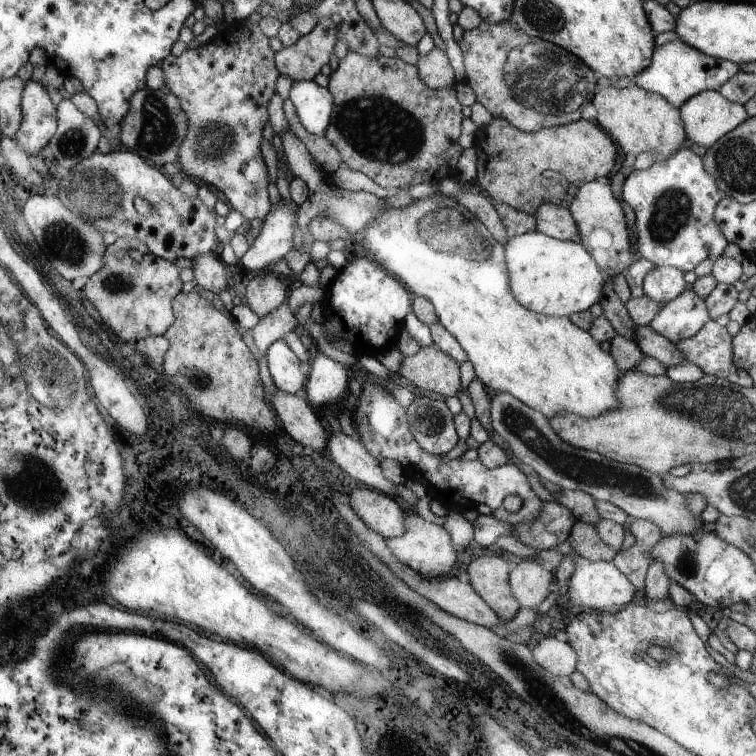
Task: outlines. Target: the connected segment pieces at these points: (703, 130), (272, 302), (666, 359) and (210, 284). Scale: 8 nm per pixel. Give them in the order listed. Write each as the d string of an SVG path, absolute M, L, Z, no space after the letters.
M704 91L694 95L681 106L679 112L688 138L704 148L712 147L718 139L724 138L750 118L743 104L729 101L720 91Z
M271 272L255 274L244 288L246 304L261 319L284 304L284 300L287 299L287 287L278 278L272 276Z
M650 325L636 326L635 341L645 356L653 356L666 368L680 364L684 358L678 347Z
M207 253L195 257L192 261L197 288L212 297L229 289L231 280L226 276L226 268L224 268L220 257Z

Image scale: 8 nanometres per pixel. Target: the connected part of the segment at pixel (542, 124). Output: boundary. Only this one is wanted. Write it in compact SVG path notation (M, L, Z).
M513 20L494 24L482 22L474 30L464 31L457 43L464 57L464 82L472 88L477 101L482 103L493 117L506 119L524 132L536 132L580 120L582 107L594 98L588 79L590 69L582 60L550 41L531 37L518 28Z

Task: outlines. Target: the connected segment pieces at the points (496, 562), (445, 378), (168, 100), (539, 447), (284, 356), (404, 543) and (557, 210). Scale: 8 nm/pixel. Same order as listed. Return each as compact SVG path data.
M502 553L475 559L469 564L467 572L470 584L504 622L516 616L521 604L514 592L510 592L508 562L506 558L502 558Z
M434 343L420 347L413 356L402 359L398 374L404 376L419 390L436 392L440 396L454 396L460 390L460 366L448 353Z
M168 87L158 90L143 88L134 94L130 100L131 110L120 123L122 133L120 140L130 150L146 157L152 164L162 167L167 162L178 165L179 149L189 132L189 120L185 110L181 107L180 100Z
M497 393L491 397L491 418L494 430L514 451L514 454L531 466L544 480L564 490L582 491L595 501L604 501L621 508L630 518L653 522L660 530L660 536L701 535L710 527L700 516L689 509L684 493L670 489L660 473L650 472L640 465L624 464L610 460L601 453L585 451L566 444L553 431L552 423L545 413L530 408L523 401L508 393Z
M284 339L273 342L265 351L270 376L275 386L291 395L302 394L307 383L307 370Z
M416 513L407 516L405 520L407 531L404 535L394 539L387 539L387 545L392 549L395 557L406 566L419 572L427 579L436 579L442 574L448 574L456 564L456 552L452 546L452 539L443 526L426 521Z
M552 203L541 204L537 214L537 230L561 241L581 243L581 232L569 209Z

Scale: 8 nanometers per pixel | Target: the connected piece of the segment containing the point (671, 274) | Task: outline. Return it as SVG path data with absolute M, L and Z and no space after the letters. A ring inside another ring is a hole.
M652 267L643 280L643 294L661 305L669 303L686 290L684 272L674 267Z

